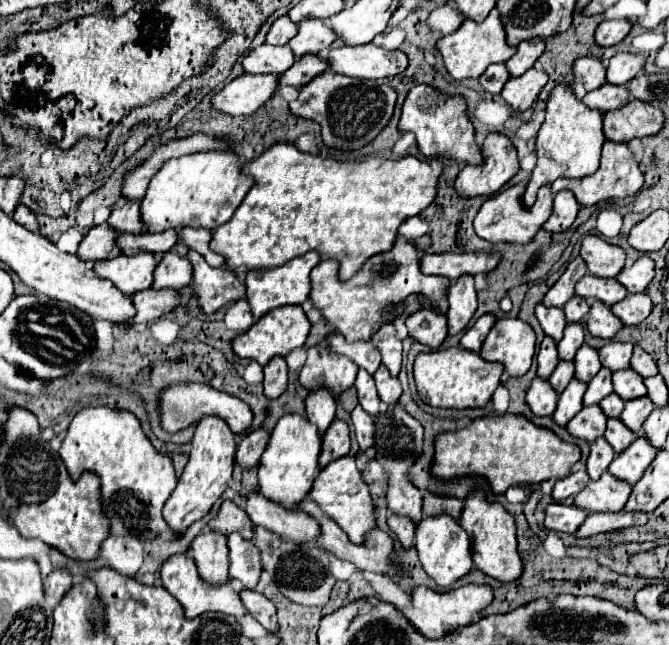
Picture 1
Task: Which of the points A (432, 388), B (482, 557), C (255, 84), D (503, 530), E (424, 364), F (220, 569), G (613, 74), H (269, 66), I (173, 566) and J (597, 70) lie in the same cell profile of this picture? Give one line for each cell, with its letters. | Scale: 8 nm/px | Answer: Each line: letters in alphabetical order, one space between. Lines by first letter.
A E
B D
C
F
G
H
I
J

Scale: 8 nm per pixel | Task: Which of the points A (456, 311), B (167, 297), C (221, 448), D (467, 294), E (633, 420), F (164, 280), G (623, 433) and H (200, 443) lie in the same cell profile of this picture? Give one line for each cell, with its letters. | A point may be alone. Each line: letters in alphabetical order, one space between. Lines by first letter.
A D
B
C H
E
F
G

